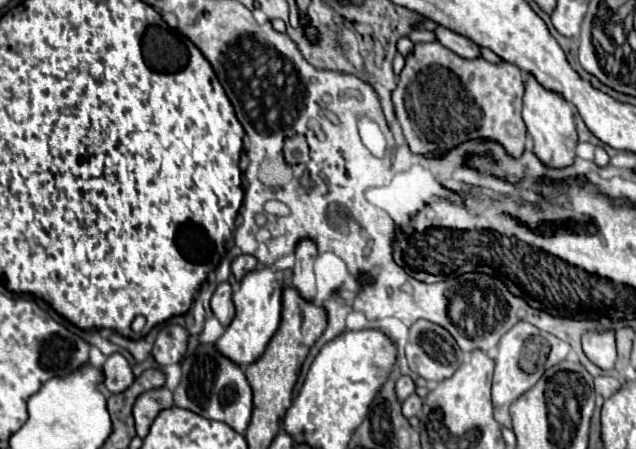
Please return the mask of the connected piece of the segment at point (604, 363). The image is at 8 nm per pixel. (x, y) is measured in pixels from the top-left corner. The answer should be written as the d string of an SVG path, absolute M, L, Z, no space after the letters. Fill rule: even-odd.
M588 330L582 336L584 354L602 370L612 370L616 362L616 344L614 344L614 330Z

